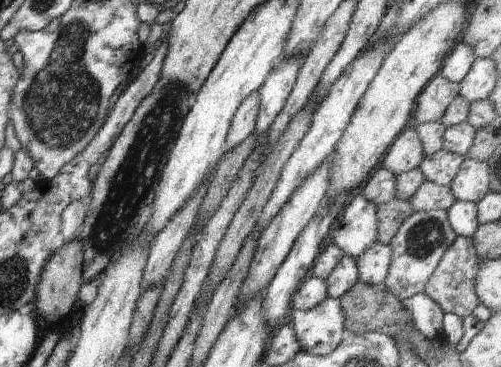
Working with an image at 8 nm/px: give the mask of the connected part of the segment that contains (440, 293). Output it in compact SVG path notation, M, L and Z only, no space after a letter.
M456 236L452 245L446 249L446 253L439 261L438 267L436 267L434 273L426 282L424 293L432 301L438 303L444 314L455 313L461 318L472 315L472 311L480 303L474 289L474 279L478 275L478 267L480 267L481 260L476 253L473 238L466 239L466 237Z

